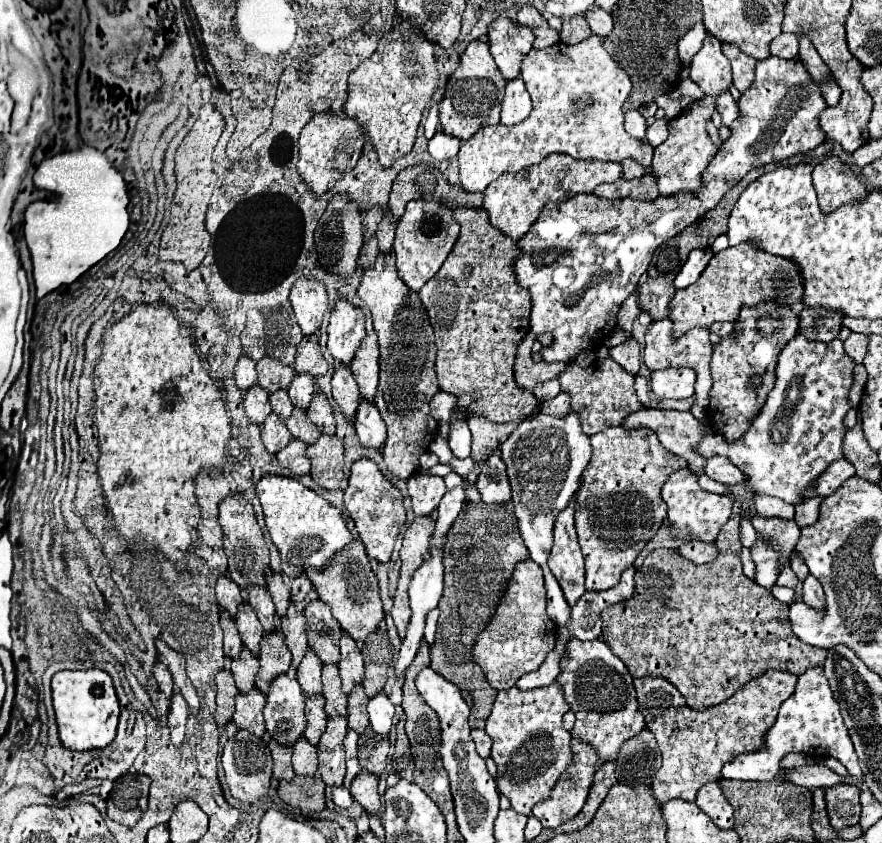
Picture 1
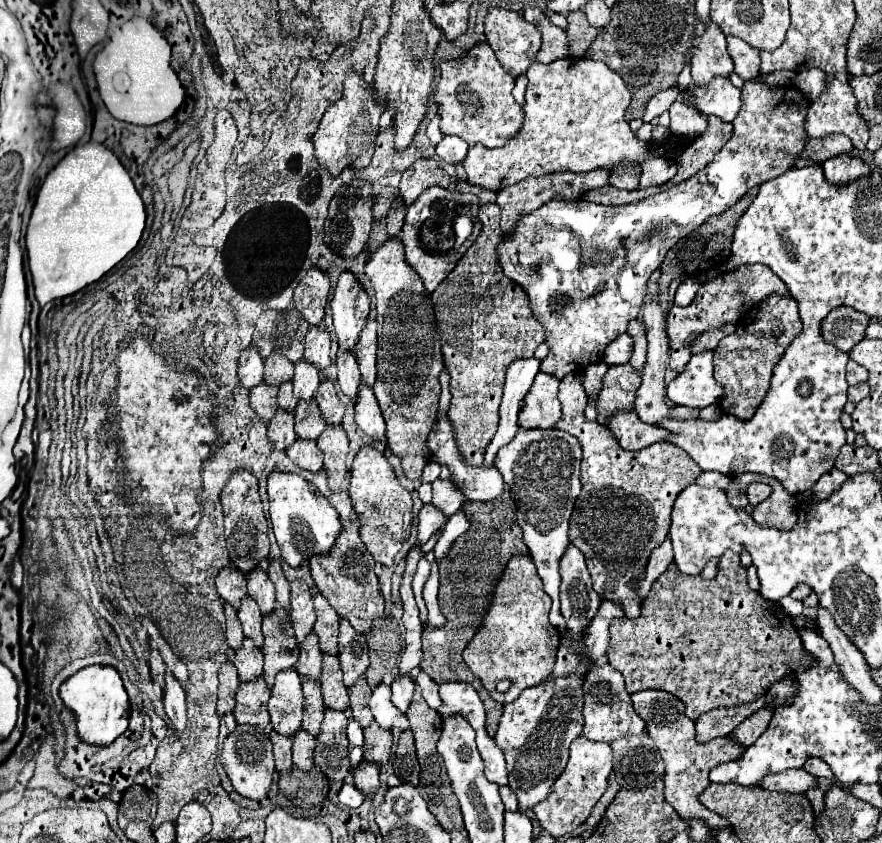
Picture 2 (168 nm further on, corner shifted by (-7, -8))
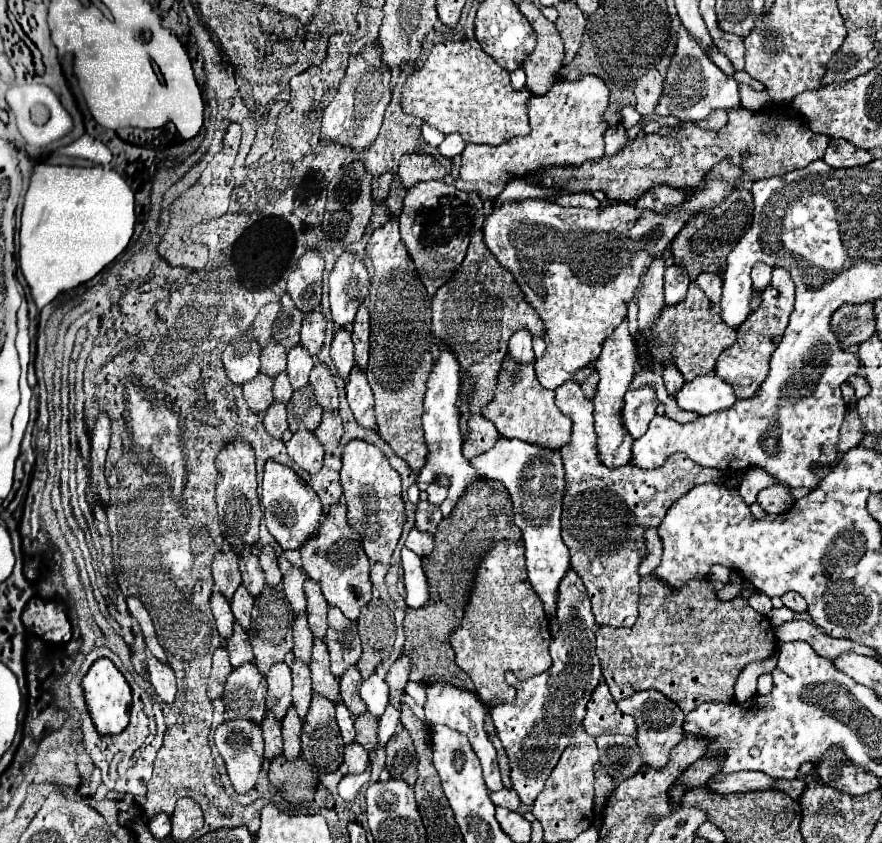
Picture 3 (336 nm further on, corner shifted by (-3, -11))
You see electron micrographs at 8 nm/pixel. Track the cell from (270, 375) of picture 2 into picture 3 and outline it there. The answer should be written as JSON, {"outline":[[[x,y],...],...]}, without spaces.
{"outline":[[[270,340],[268,346],[262,350],[262,374],[276,378],[280,372],[286,370],[286,350],[278,342]]]}

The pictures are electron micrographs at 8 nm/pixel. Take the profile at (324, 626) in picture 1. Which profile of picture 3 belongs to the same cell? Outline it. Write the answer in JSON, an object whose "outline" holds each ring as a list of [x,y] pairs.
{"outline":[[[306,580],[304,584],[304,592],[306,592],[306,600],[308,600],[308,624],[310,630],[314,634],[314,638],[324,638],[326,630],[328,630],[328,622],[326,622],[326,614],[328,614],[328,602],[322,596],[322,590],[316,582]]]}

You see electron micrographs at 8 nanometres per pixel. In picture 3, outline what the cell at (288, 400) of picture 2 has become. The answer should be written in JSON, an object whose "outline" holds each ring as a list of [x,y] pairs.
{"outline":[[[282,372],[282,374],[274,380],[274,400],[288,404],[290,398],[292,398],[292,386],[290,386],[290,382],[288,382],[286,372]]]}

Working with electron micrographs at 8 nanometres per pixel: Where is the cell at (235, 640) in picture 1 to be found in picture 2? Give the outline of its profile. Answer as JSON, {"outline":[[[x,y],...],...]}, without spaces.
{"outline":[[[224,605],[224,613],[226,613],[226,639],[228,639],[228,645],[232,649],[238,649],[242,645],[242,627],[240,627],[240,621],[236,617],[236,609],[232,605]]]}

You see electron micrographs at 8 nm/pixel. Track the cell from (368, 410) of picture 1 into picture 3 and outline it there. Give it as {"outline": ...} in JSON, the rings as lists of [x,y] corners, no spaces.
{"outline":[[[352,368],[352,374],[346,382],[346,398],[354,412],[356,422],[362,428],[376,428],[376,416],[374,416],[374,396],[368,386],[366,374],[362,370]]]}

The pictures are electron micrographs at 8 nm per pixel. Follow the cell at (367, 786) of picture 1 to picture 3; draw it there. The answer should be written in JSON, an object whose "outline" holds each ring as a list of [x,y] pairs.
{"outline":[[[360,744],[346,746],[344,764],[346,764],[350,774],[362,774],[362,772],[366,772],[366,768],[370,764],[370,754]]]}

